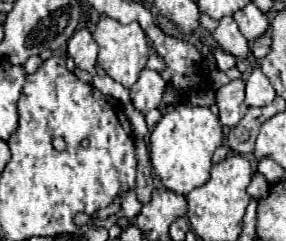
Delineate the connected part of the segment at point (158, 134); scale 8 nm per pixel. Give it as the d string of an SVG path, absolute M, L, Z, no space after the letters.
M176 105L168 111L150 135L150 161L164 189L176 195L188 195L192 189L204 185L210 179L212 155L222 139L222 125L208 107Z

